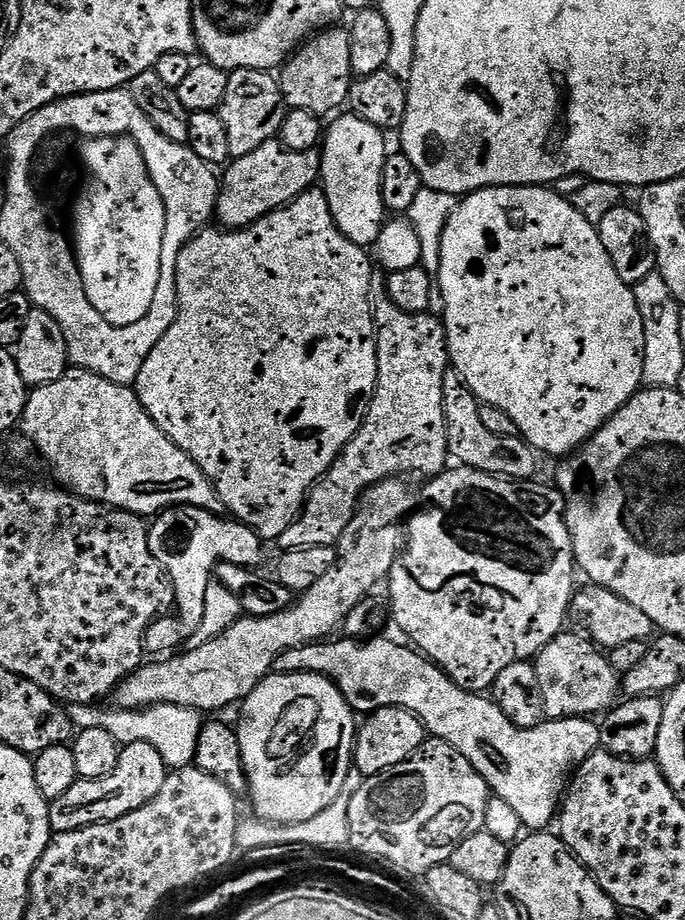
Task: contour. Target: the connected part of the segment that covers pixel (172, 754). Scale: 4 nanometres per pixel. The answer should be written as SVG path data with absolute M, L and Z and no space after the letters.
M90 704L67 705L68 717L73 729L90 730L91 728L101 728L106 730L106 734L111 734L122 746L133 744L134 742L146 742L150 746L154 746L154 750L158 750L158 754L162 754L164 763L168 765L169 769L186 768L195 761L198 734L200 733L200 725L202 723L201 713L197 712L195 708L187 708L178 704L152 704L149 708L100 707L104 706L93 706Z

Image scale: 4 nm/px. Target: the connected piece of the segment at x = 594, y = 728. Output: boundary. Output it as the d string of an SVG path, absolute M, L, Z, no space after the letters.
M332 638L327 642L304 644L300 648L291 648L290 651L283 652L274 662L272 672L316 672L320 676L324 676L326 679L332 681L332 683L339 688L340 693L344 695L346 702L351 706L353 713L356 714L361 714L360 712L364 712L363 714L371 714L377 712L380 708L404 708L407 712L413 712L413 714L424 723L425 729L427 729L435 739L450 742L458 750L458 754L462 754L466 758L466 762L470 762L470 766L474 766L474 770L478 770L478 774L482 774L482 778L487 782L491 795L502 798L502 802L507 802L507 804L517 812L521 825L523 825L525 829L544 830L551 825L548 824L551 820L553 823L553 821L557 819L562 803L562 797L576 769L580 767L582 762L586 762L586 758L591 752L595 752L601 747L601 725L597 723L595 719L582 716L571 716L570 718L562 718L561 720L545 719L541 724L534 726L533 728L519 728L517 724L510 722L510 718L506 718L506 714L496 705L495 700L478 692L467 692L466 690L462 690L439 668L438 665L433 664L427 656L421 654L415 647L409 646L407 643L404 643L405 645L395 644L392 640L378 640L380 638L336 639L337 638Z

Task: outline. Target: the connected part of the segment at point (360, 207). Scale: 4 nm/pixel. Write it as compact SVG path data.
M351 112L328 124L320 148L322 191L331 216L344 236L363 248L375 245L386 223L386 209L381 196L381 176L388 155L385 131Z

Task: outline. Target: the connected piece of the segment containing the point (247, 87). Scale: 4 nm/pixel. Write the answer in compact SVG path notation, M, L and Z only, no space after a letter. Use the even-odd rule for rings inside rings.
M239 68L237 72L229 72L226 98L222 98L218 111L226 125L228 145L233 158L250 154L250 150L258 150L262 142L279 137L284 121L286 105L279 79L272 72L262 70Z

